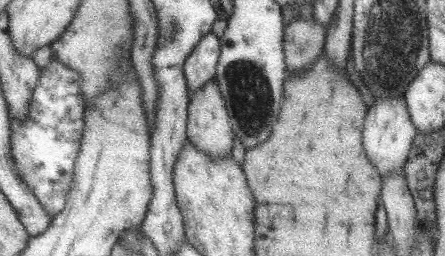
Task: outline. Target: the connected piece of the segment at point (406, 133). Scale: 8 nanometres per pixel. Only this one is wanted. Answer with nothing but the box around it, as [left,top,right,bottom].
[363,95,419,178]

